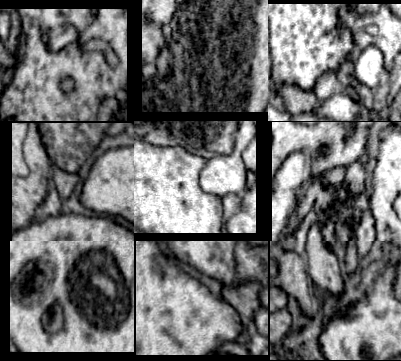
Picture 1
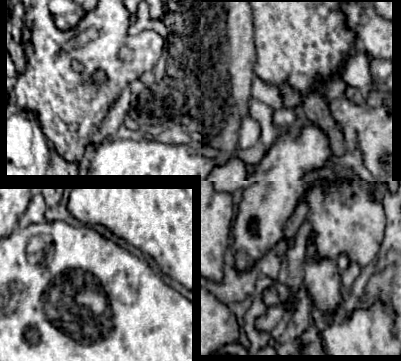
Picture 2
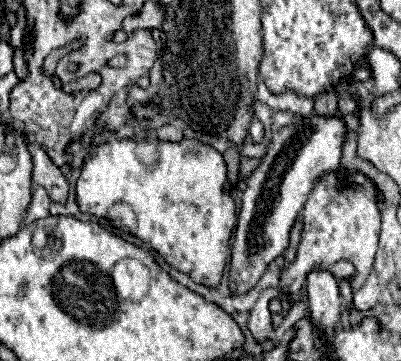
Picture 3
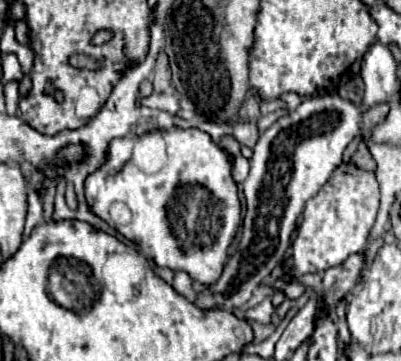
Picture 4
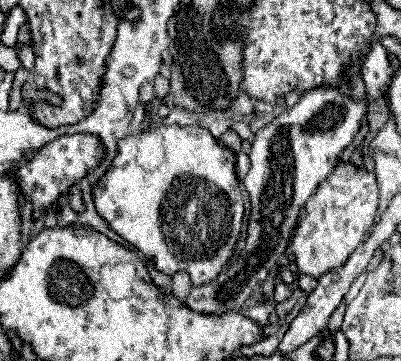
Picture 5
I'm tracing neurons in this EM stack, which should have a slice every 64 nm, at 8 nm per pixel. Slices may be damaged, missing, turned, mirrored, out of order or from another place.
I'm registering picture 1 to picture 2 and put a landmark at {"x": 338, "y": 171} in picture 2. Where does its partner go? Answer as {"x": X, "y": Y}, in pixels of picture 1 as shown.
{"x": 345, "y": 166}

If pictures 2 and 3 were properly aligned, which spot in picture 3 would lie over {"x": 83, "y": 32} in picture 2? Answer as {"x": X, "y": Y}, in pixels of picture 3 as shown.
{"x": 82, "y": 37}

